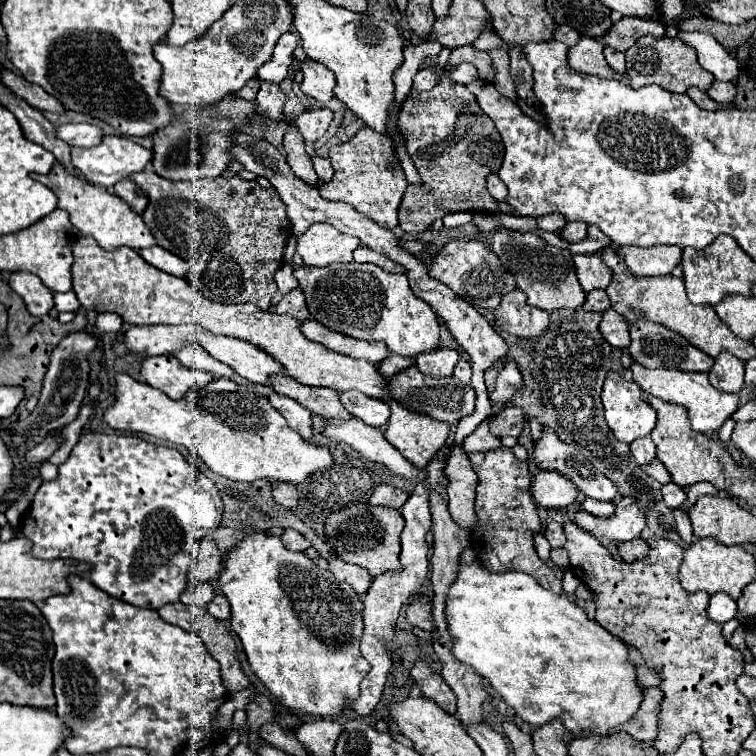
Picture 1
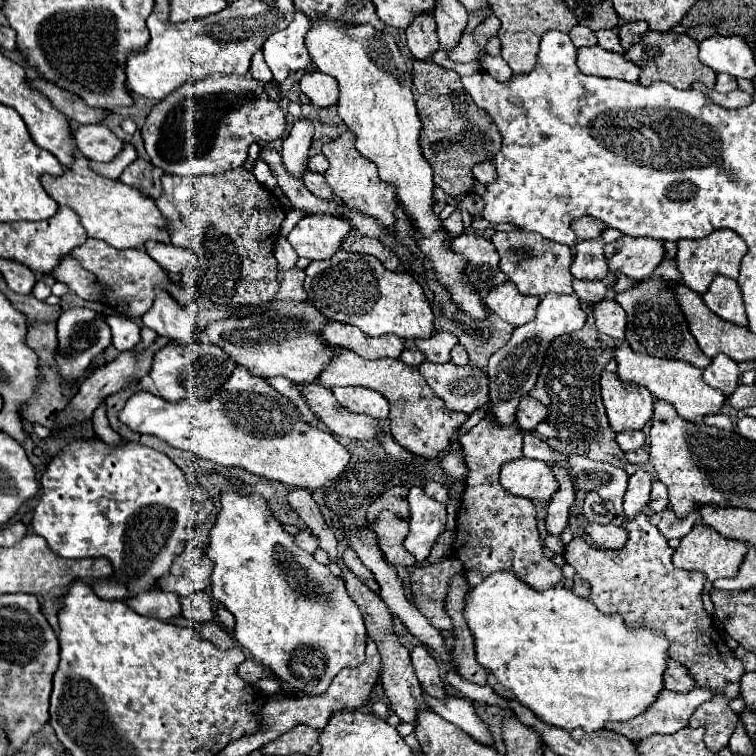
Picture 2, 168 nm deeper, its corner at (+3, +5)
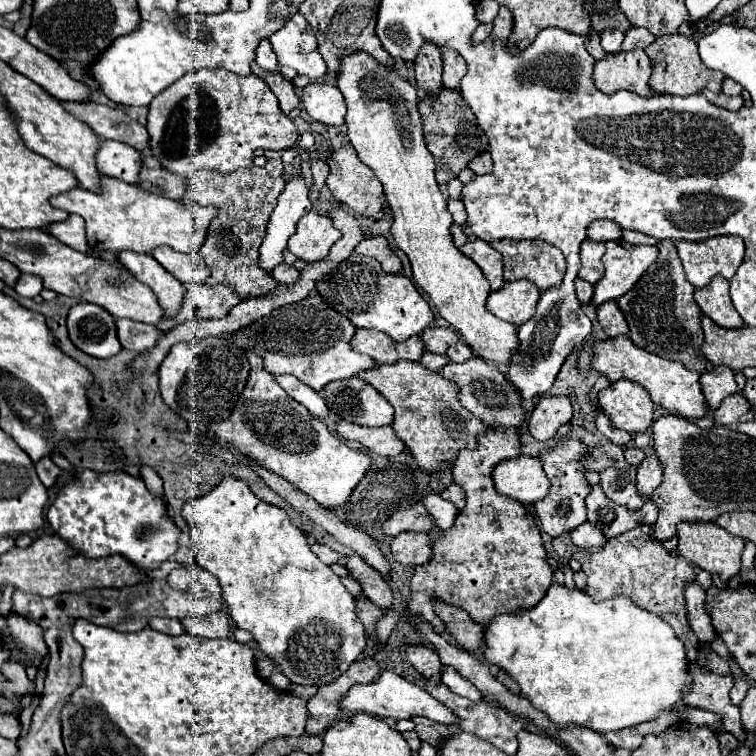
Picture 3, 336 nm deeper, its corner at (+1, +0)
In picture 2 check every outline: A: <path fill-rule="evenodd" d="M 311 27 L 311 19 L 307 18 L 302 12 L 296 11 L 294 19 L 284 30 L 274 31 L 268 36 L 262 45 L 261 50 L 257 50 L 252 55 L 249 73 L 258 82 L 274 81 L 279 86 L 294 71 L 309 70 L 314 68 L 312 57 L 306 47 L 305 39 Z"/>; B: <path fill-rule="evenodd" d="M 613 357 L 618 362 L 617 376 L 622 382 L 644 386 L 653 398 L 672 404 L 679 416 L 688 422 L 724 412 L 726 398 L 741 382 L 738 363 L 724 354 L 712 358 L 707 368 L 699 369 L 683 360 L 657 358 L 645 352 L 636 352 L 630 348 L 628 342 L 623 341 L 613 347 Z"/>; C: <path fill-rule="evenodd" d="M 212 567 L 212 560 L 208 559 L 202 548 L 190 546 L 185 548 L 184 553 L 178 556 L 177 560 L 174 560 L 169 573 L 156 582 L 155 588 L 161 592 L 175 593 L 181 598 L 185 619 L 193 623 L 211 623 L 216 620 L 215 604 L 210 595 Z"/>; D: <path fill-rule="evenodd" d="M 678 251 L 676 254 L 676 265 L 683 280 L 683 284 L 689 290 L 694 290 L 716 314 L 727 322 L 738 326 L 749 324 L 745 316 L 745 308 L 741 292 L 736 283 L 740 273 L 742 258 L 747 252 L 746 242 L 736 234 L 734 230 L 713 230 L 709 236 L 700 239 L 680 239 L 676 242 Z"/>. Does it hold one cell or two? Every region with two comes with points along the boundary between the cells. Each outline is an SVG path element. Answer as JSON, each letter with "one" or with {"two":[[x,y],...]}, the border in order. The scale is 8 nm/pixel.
{"A":{"two":[[261,49],[267,65],[273,80]]},"B":{"two":[[703,369],[701,377],[726,397]]},"C":{"two":[[209,592],[201,590],[181,599]]},"D":{"two":[[735,280],[725,275],[717,275],[709,283],[707,290],[701,295]]}}

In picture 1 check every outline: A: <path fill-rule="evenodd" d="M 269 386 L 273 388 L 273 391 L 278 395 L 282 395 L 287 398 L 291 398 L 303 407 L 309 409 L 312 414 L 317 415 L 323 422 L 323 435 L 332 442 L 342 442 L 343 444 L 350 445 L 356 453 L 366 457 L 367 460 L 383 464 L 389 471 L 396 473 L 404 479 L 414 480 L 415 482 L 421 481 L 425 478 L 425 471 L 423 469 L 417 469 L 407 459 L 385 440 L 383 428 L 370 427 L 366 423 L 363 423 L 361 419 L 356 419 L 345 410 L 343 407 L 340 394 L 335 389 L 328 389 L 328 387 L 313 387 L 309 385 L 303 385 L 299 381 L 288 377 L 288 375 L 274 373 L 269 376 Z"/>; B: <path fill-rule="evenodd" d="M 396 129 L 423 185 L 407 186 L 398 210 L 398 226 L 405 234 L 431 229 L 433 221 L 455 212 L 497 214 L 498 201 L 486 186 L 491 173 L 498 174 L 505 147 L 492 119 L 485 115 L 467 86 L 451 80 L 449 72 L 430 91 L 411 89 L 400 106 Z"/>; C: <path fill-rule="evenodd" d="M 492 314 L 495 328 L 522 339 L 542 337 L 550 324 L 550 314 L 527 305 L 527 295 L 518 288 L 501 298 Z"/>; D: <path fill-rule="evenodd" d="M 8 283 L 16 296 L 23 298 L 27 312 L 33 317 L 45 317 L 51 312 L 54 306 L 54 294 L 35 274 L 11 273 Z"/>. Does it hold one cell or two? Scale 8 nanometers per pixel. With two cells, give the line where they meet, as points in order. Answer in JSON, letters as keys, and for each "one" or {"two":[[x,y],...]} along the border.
{"A":{"two":[[352,416],[347,419],[320,417]]},"B":"one","C":"one","D":"one"}

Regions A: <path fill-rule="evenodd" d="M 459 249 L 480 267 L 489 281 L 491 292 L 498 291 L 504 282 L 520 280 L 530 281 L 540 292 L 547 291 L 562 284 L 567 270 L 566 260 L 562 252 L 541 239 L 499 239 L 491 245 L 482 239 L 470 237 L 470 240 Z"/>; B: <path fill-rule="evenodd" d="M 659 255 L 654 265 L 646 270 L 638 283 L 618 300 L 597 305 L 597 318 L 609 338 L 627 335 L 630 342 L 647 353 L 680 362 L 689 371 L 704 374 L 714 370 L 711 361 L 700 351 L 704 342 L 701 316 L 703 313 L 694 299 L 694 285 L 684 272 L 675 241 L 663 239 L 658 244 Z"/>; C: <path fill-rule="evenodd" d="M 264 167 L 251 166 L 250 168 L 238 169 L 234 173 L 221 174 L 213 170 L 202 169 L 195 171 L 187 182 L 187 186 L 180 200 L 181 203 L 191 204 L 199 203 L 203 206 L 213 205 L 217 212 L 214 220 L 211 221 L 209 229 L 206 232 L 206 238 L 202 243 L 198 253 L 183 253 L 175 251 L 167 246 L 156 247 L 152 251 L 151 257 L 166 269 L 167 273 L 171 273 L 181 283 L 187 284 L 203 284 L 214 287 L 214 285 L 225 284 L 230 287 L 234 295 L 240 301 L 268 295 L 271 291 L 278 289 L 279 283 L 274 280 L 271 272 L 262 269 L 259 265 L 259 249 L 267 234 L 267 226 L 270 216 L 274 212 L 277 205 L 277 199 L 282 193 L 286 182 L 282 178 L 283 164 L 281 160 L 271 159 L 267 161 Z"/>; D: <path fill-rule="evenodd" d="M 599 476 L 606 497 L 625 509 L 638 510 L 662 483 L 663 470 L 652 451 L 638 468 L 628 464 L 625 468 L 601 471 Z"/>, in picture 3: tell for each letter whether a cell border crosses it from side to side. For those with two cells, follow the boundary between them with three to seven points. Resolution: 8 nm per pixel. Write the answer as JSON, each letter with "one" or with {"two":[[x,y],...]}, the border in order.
{"A":{"two":[[492,245],[502,257],[502,278],[505,281]]},"B":{"two":[[617,300],[617,305],[627,323],[628,335]]},"C":{"two":[[200,252],[202,260],[209,270],[209,274],[203,283]]},"D":{"two":[[637,468],[635,489],[645,499]]}}

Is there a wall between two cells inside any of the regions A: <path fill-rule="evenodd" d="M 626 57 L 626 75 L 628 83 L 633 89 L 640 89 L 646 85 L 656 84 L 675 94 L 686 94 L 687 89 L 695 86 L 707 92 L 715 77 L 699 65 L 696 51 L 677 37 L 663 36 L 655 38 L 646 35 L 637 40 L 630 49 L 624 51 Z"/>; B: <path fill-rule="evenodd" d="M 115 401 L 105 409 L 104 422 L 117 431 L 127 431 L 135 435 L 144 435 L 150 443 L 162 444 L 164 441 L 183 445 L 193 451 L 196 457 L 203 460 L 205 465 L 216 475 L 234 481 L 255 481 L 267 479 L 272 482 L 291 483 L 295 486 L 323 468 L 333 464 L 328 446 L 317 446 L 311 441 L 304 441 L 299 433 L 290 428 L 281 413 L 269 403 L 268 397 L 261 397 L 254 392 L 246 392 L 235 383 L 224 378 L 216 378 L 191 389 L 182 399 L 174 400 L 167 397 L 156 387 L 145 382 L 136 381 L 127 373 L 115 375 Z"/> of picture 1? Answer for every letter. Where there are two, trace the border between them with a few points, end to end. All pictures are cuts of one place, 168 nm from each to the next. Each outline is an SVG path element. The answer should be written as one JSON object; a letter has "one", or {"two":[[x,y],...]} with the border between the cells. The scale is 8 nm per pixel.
{"A":"one","B":"one"}

